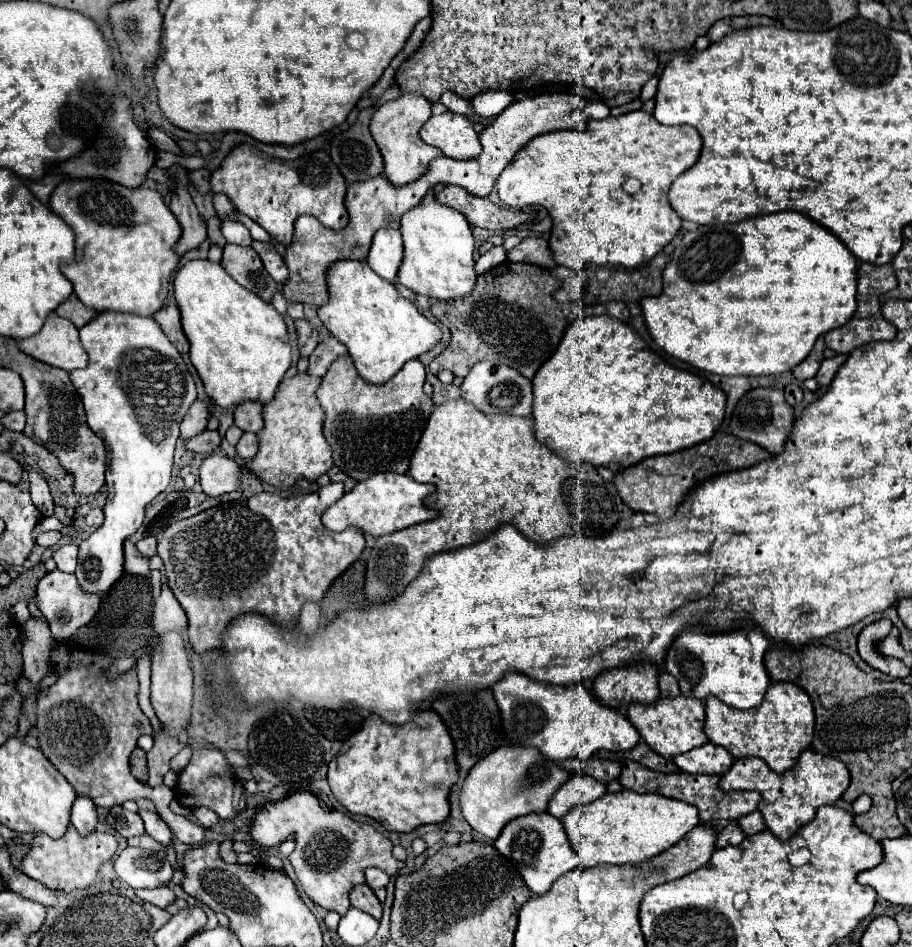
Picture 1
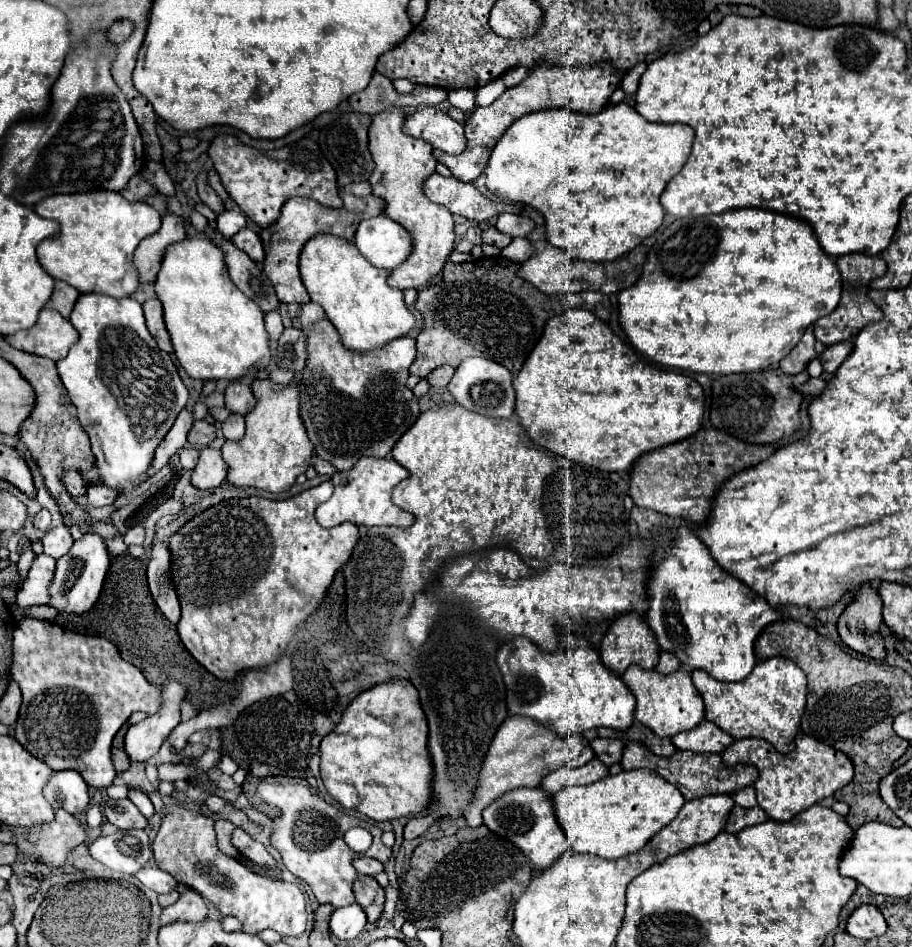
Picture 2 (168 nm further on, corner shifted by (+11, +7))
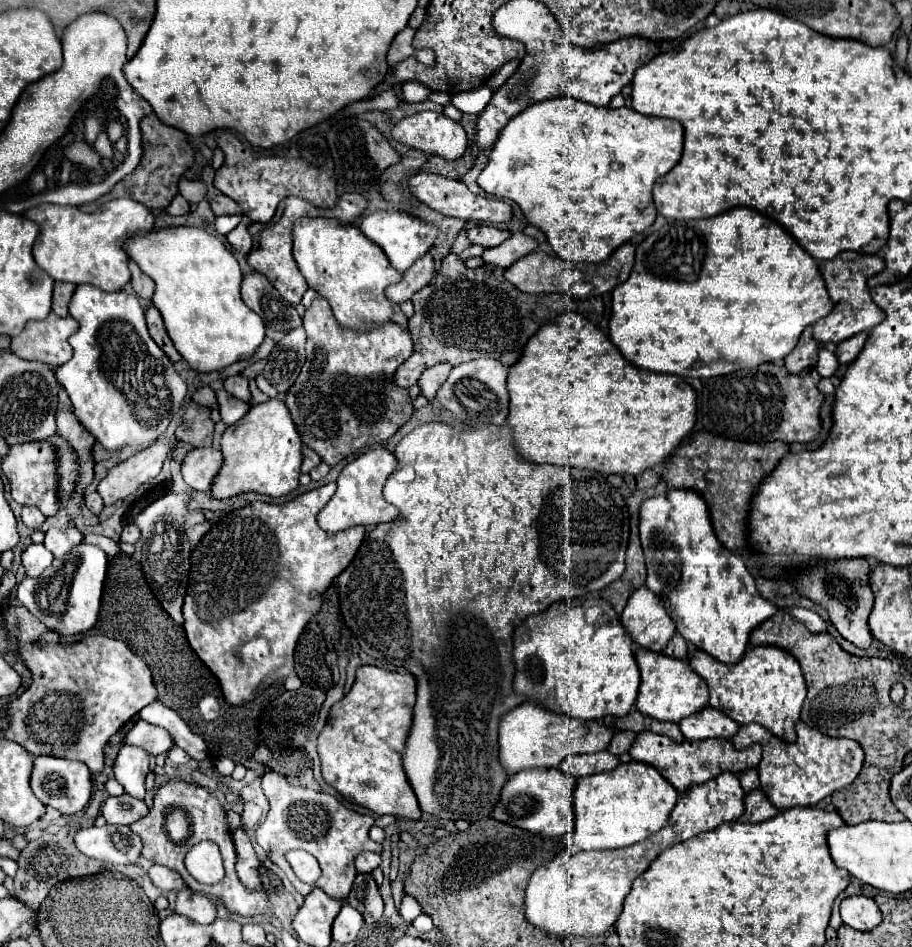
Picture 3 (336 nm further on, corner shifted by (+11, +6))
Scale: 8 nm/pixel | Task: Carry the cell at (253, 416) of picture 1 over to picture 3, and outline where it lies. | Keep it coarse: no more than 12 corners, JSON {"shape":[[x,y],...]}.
{"shape":[[241,374],[225,378],[225,390],[251,402],[249,382]]}

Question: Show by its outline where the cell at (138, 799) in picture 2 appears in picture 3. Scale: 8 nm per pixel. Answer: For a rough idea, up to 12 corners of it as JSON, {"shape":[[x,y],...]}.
{"shape":[[123,744],[115,780],[133,798],[145,798],[149,754]]}

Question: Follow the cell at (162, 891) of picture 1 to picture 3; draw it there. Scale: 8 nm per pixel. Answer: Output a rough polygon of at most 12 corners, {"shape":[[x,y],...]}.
{"shape":[[149,868],[149,878],[163,892],[185,888],[183,878],[171,868]]}

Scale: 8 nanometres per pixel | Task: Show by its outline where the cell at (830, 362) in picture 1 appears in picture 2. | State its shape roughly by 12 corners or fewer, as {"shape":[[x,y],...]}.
{"shape":[[851,341],[829,345],[819,355],[827,373],[837,367],[851,351]]}

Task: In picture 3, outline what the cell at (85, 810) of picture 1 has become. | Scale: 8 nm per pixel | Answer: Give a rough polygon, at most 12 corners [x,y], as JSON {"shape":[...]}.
{"shape":[[33,756],[31,790],[61,814],[91,798],[79,760]]}

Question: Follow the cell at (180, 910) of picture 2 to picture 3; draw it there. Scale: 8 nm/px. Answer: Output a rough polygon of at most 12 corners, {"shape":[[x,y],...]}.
{"shape":[[191,890],[177,892],[175,912],[199,924],[217,918],[215,904]]}

